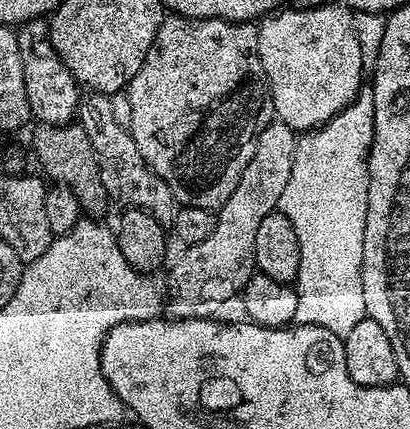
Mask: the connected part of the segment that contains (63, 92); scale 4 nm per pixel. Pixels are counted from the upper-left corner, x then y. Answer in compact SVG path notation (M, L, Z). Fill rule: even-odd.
M44 19L26 20L16 29L17 45L21 51L23 78L27 90L29 115L41 126L70 123L78 115L83 99L82 89L69 73L65 64L55 54L49 41L49 26Z

